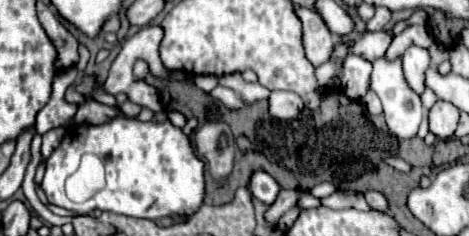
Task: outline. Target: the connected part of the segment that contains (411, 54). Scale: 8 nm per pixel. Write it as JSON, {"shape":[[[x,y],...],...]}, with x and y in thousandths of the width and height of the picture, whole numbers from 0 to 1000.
{"shape":[[[874,191],[857,233],[861,326],[891,403],[904,386],[904,292],[913,292],[913,275],[917,275],[917,233],[913,208],[904,199]]]}

